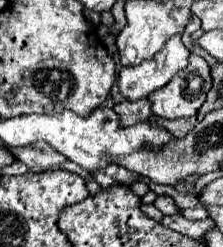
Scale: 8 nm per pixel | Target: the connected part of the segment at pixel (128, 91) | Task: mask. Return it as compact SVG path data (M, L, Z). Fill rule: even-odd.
M184 32L170 38L154 58L138 66L120 70L120 92L126 100L138 100L148 96L150 92L166 86L174 78L174 74L178 74L178 70L186 68L192 52L184 46L182 34Z

